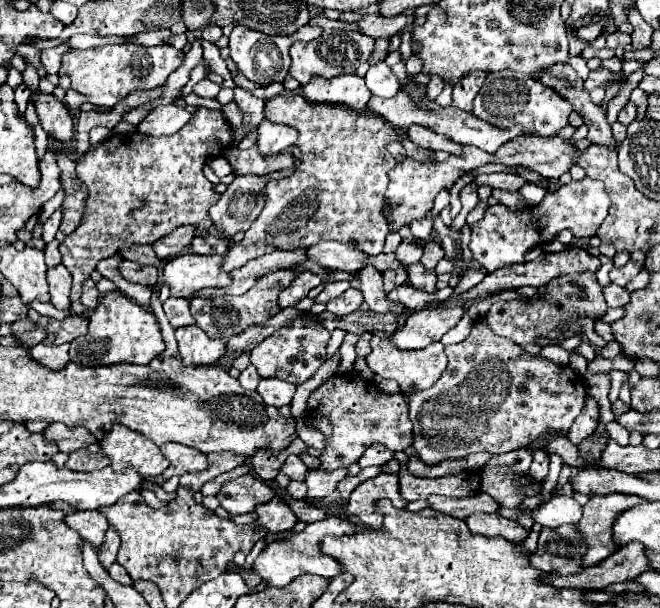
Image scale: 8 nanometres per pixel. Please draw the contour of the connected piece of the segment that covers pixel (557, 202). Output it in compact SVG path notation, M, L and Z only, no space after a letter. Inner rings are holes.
M585 177L582 181L572 181L557 188L555 192L547 192L543 202L525 210L509 210L505 204L495 204L485 210L485 216L471 226L471 242L469 250L473 252L473 260L485 266L489 272L505 266L519 264L523 256L553 240L561 230L569 228L573 236L587 238L593 236L603 218L607 216L609 196L605 192L603 182Z

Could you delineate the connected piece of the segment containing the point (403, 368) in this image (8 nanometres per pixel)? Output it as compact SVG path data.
M375 336L371 340L371 348L373 350L365 360L367 360L369 368L373 370L373 374L377 374L381 378L397 380L401 386L401 392L405 392L405 394L413 394L413 392L431 388L439 380L441 372L447 368L447 356L445 356L445 348L441 342L429 344L423 350L399 350L389 340L381 340Z

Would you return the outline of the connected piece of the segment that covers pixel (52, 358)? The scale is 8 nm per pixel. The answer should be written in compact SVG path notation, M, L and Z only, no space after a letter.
M48 334L44 342L33 346L33 348L29 348L29 356L31 356L35 362L39 362L39 364L43 364L45 368L49 368L49 370L61 370L61 368L69 362L69 354L67 354L69 344L51 346L53 345L54 339L53 334Z

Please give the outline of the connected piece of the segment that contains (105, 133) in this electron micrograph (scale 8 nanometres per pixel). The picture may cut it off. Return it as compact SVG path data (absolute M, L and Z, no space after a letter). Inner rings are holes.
M98 126L93 129L91 129L89 133L89 140L90 144L92 146L99 146L101 142L105 139L107 139L110 135L110 130L103 127L103 126Z

